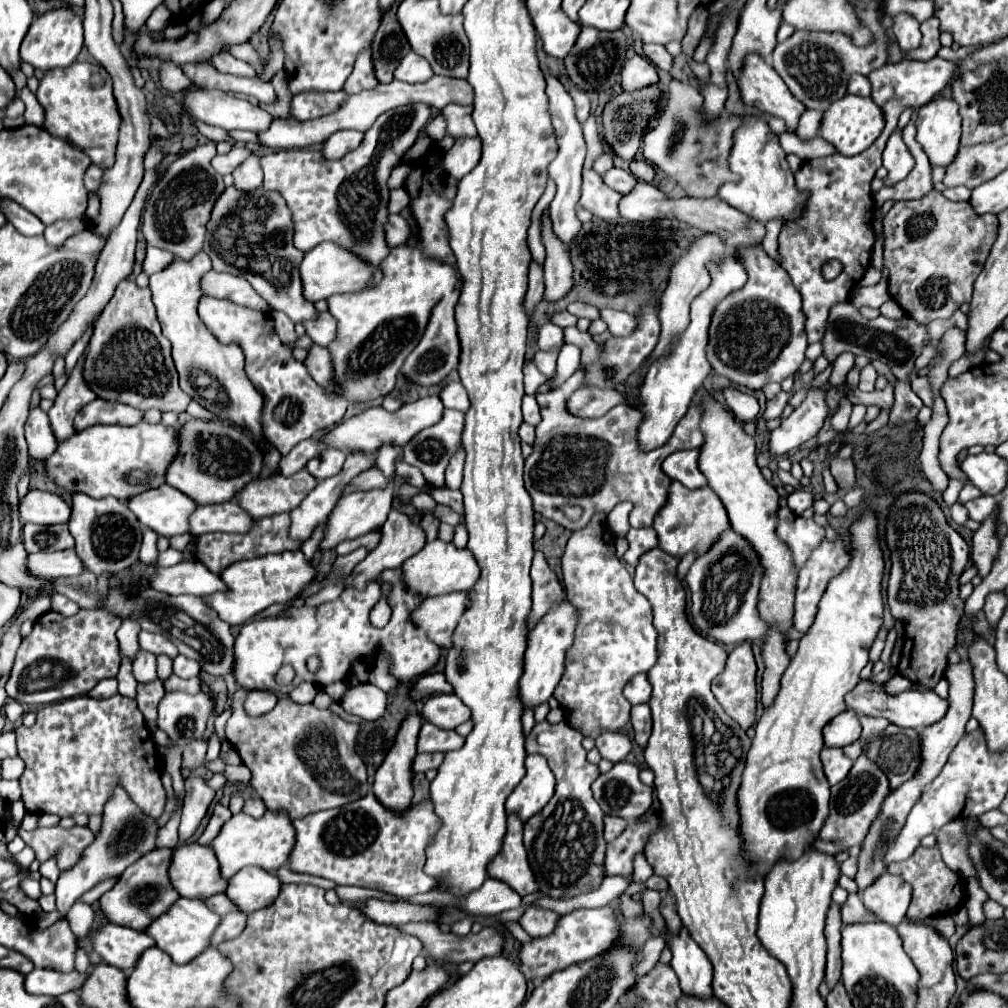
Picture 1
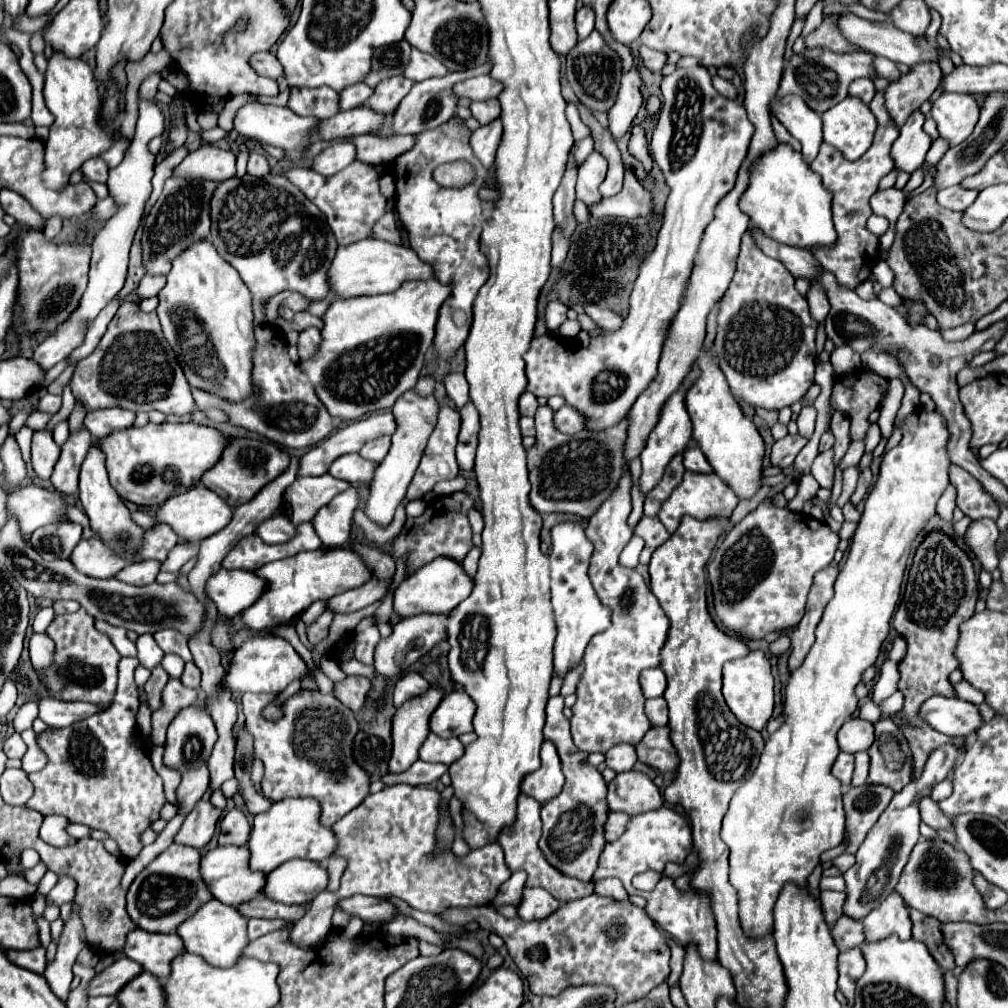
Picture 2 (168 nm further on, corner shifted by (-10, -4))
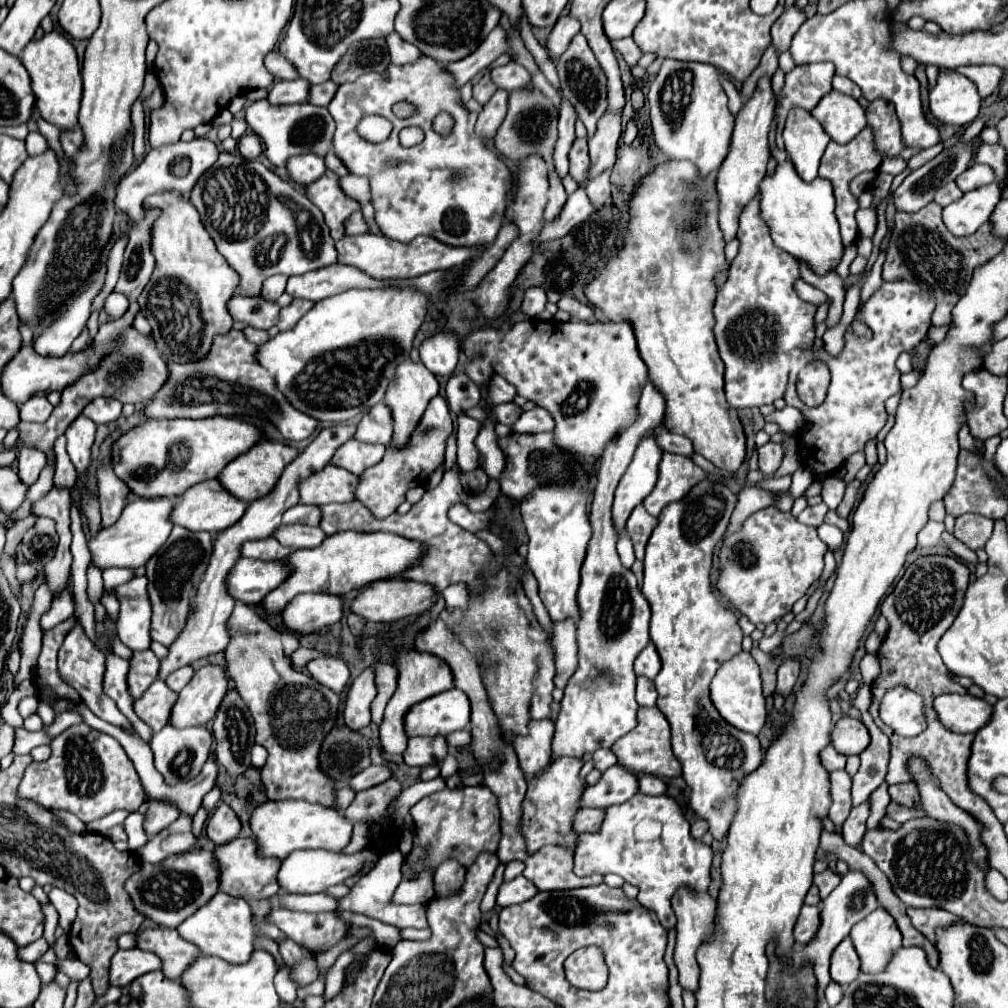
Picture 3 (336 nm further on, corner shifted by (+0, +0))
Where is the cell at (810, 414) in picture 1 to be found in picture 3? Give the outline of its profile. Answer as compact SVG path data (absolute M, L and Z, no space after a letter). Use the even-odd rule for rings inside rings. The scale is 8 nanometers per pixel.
M768 442L768 444L758 448L758 456L760 456L758 458L758 470L764 476L772 476L780 468L780 462L782 462L782 456L784 456L784 448L782 448L782 444Z

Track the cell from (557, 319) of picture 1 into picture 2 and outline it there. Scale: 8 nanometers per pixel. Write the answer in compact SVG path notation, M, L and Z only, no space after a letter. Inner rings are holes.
M550 302L548 308L546 308L546 326L548 326L548 330L560 328L560 324L566 322L566 312L568 312L568 306L564 306L562 302Z

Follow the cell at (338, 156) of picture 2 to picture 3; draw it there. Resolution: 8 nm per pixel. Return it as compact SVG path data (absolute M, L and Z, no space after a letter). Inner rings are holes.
M302 154L302 156L290 158L286 162L286 170L290 180L302 186L308 186L310 182L316 182L326 172L326 164L324 164L324 158L316 154Z

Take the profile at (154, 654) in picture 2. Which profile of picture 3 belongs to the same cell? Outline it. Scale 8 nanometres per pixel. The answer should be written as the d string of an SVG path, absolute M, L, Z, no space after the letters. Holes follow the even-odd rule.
M132 578L126 584L116 586L120 602L120 612L118 612L118 636L120 640L130 648L130 650L146 650L150 648L150 614L152 614L152 604L146 592L148 578Z

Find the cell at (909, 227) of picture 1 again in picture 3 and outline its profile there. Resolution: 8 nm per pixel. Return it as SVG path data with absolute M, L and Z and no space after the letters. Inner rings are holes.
M930 202L922 210L908 214L896 212L896 226L892 232L890 248L886 252L886 262L882 270L884 280L908 280L936 296L936 310L932 314L934 326L946 326L952 318L954 304L964 296L972 270L994 258L1006 244L1006 238L992 236L992 224L986 222L976 234L958 238L942 222L942 206Z

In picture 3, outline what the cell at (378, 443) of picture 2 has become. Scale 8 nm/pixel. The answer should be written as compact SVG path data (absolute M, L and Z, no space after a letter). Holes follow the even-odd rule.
M378 402L378 406L372 406L368 414L362 416L362 420L356 426L354 438L360 442L372 442L372 444L388 444L392 434L392 418L390 410L386 410L384 402Z

